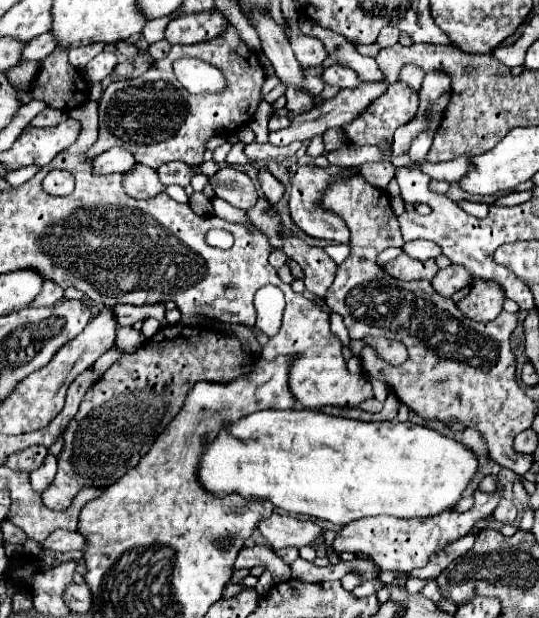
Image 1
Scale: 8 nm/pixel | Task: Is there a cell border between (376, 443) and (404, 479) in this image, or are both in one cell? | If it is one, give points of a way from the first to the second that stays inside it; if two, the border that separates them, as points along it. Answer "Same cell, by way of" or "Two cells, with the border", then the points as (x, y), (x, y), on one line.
Same cell, by way of (388, 461)

